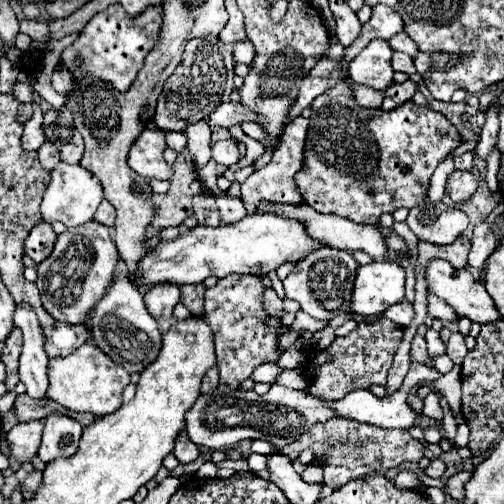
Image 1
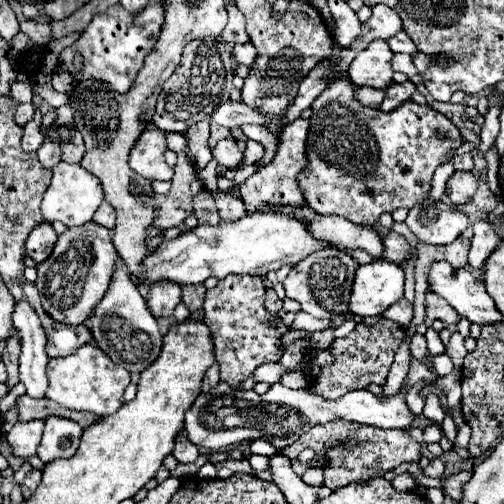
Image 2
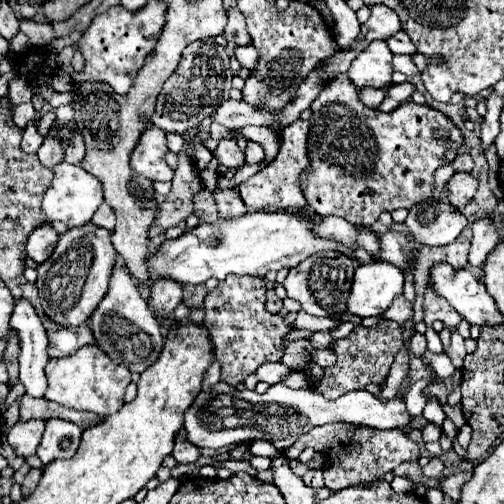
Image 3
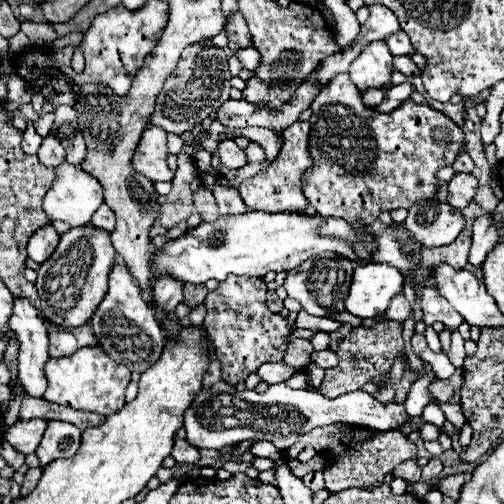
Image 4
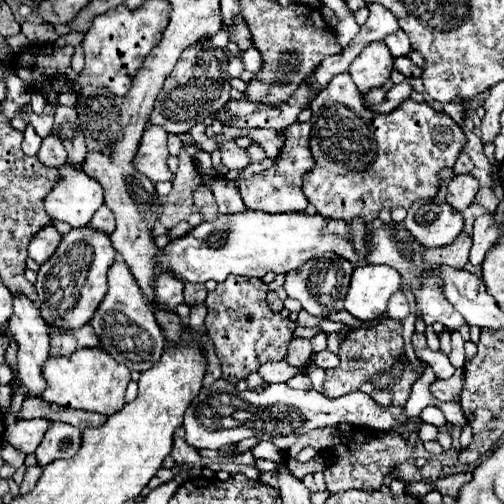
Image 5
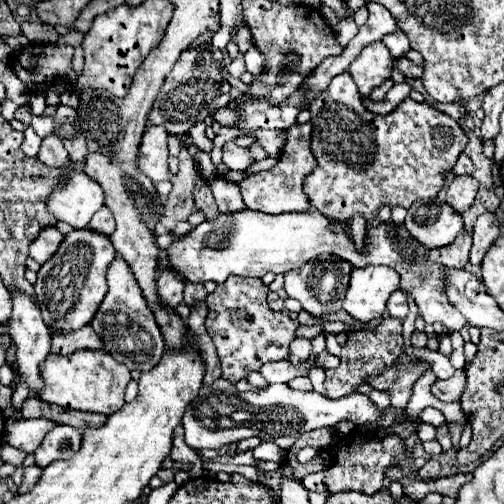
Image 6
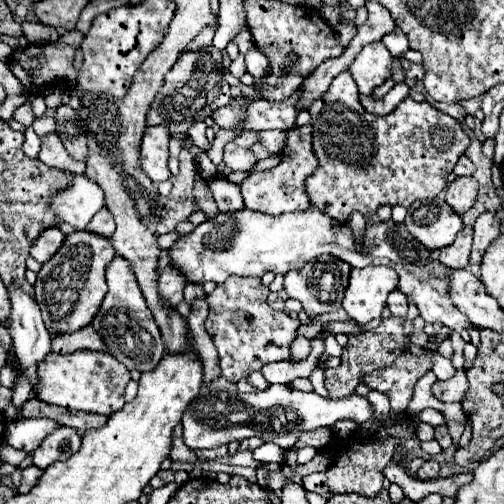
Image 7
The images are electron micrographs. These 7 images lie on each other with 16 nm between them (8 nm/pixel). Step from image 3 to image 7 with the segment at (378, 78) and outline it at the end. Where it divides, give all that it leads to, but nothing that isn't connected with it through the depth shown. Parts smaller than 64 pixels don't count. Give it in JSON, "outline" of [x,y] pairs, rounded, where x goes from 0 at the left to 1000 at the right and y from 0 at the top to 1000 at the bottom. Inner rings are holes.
{"outline":[[[758,83],[726,87],[706,119],[694,127],[694,143],[702,151],[702,163],[710,167],[714,187],[730,190],[774,151],[774,139],[778,111]]]}

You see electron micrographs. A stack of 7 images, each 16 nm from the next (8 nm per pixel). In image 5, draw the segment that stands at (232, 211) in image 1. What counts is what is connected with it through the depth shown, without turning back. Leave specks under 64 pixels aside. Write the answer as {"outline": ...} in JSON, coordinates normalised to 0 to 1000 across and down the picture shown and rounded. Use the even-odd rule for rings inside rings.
{"outline":[[[433,349],[433,353],[425,353],[417,373],[421,373],[421,385],[429,393],[437,425],[468,425],[468,421],[488,417],[472,369],[464,369],[460,361],[444,361],[444,353]]]}

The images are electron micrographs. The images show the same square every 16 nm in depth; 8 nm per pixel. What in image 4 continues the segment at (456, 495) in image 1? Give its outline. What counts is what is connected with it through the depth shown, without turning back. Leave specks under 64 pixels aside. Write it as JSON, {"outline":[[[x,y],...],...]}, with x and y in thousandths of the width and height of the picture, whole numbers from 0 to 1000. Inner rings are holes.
{"outline":[[[933,937],[905,940],[905,944],[889,944],[889,948],[873,948],[873,952],[865,956],[865,968],[869,968],[877,980],[885,980],[885,984],[893,984],[893,988],[909,992],[917,960],[925,960],[933,948],[937,948],[937,940],[933,940]]]}

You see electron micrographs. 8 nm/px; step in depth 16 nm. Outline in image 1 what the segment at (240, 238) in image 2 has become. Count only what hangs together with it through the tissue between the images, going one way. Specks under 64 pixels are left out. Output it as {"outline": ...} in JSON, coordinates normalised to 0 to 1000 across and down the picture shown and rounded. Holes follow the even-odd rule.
{"outline":[[[492,425],[468,444],[437,448],[389,448],[365,456],[345,476],[325,476],[310,496],[294,500],[278,516],[278,544],[262,544],[262,556],[274,571],[298,571],[317,560],[341,563],[397,563],[413,548],[444,552],[452,544],[508,544],[524,548],[536,536],[567,520],[603,516],[615,500],[643,492],[647,484],[627,480],[607,460],[603,444],[548,425]]]}

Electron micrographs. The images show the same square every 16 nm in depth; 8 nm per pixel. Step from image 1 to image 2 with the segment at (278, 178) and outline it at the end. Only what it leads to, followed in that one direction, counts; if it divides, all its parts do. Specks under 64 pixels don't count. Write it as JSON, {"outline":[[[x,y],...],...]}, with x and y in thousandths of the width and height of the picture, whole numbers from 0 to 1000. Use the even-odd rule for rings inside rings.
{"outline":[[[591,234],[579,246],[571,246],[560,262],[556,262],[556,294],[544,310],[544,317],[516,333],[504,349],[496,349],[480,369],[476,369],[476,389],[488,405],[492,417],[508,421],[516,413],[556,413],[556,409],[579,409],[579,413],[599,413],[607,409],[607,397],[595,381],[591,357],[587,349],[611,329],[611,313],[607,313],[607,270],[611,270],[611,238]]]}

